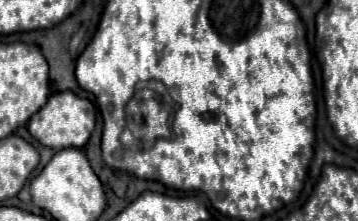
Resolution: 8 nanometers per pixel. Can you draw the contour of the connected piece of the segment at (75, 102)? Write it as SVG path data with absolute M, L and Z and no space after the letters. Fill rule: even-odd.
M57 92L49 98L49 102L29 120L29 132L33 138L37 138L43 146L49 146L53 150L61 148L83 148L95 130L95 106L73 92Z

